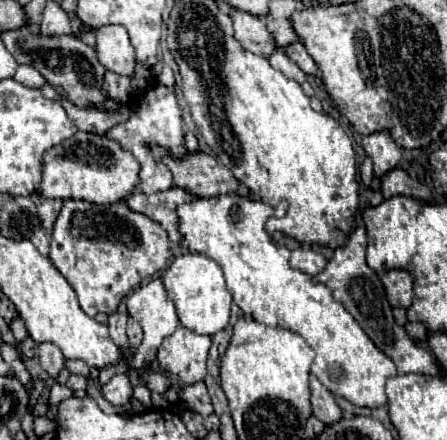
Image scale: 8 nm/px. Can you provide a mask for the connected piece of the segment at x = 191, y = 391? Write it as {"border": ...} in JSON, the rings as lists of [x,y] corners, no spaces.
{"border":[[[200,381],[200,383],[194,383],[194,385],[186,385],[182,389],[182,403],[180,403],[180,409],[192,409],[196,413],[200,413],[202,417],[208,417],[214,413],[212,409],[212,403],[210,403],[210,395],[206,391],[206,385]]]}

